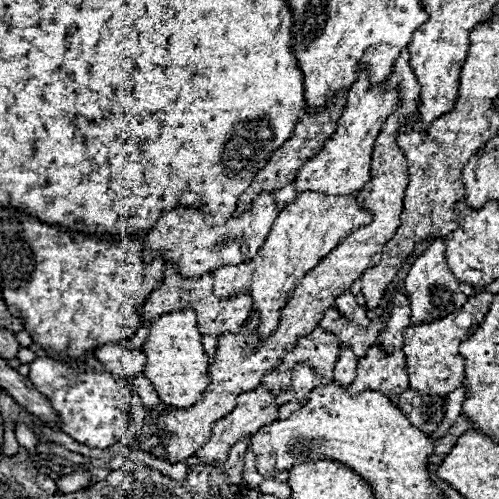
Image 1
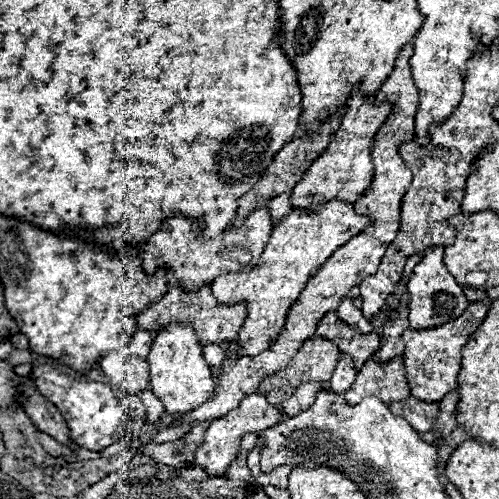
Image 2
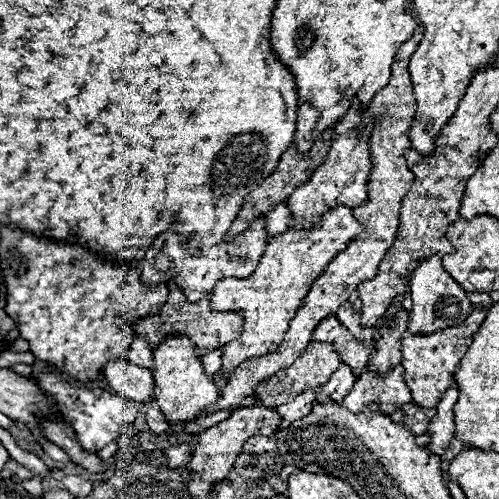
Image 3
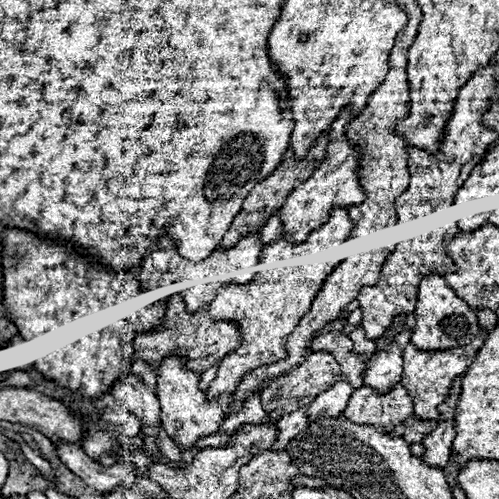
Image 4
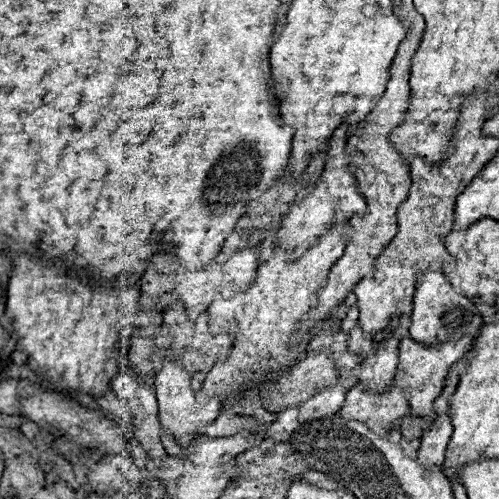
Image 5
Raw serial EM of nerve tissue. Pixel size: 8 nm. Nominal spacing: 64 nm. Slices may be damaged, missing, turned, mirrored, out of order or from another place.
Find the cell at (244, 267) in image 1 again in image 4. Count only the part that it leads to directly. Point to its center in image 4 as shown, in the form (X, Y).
(268, 311)

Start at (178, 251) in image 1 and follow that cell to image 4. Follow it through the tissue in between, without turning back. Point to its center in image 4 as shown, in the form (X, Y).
(163, 269)

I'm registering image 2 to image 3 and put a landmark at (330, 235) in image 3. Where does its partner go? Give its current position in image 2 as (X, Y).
(330, 235)

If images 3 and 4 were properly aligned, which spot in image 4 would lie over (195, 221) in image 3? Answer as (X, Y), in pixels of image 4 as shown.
(194, 219)

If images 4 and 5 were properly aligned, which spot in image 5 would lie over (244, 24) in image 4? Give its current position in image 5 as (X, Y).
(245, 29)

